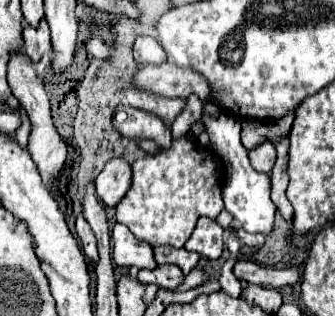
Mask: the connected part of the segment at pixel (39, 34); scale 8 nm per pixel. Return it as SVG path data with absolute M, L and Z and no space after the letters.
M42 21L38 29L24 27L22 35L24 35L24 45L26 45L26 55L30 57L30 61L38 63L42 57L46 57L52 51L50 31L48 31L48 23L46 21Z

